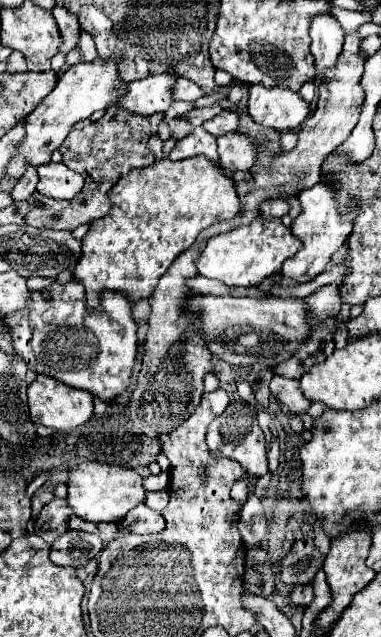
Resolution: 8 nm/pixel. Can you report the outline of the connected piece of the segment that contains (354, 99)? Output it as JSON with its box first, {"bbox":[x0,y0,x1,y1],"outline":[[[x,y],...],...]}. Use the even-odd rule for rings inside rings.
{"bbox":[199,32,365,242],"outline":[[[347,32],[343,50],[337,58],[337,64],[325,72],[325,78],[319,84],[319,98],[315,112],[307,116],[305,128],[299,130],[299,142],[293,150],[277,156],[275,160],[269,158],[269,162],[255,162],[251,168],[253,180],[251,182],[237,182],[237,194],[241,198],[241,212],[227,220],[219,222],[199,234],[199,242],[203,242],[203,236],[219,234],[217,230],[233,230],[237,226],[247,226],[253,222],[253,218],[259,216],[259,204],[269,198],[279,196],[297,196],[299,190],[309,188],[319,182],[319,170],[325,156],[329,156],[341,142],[345,142],[355,128],[359,114],[361,114],[361,102],[365,98],[365,90],[361,88],[361,76],[363,76],[363,64],[365,56],[361,56],[361,42],[363,36],[359,32]]]}

